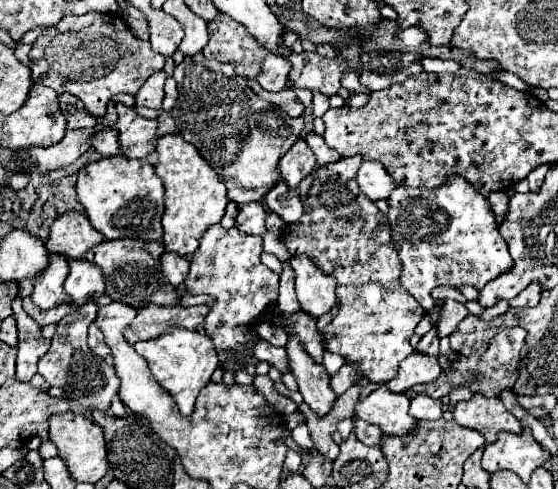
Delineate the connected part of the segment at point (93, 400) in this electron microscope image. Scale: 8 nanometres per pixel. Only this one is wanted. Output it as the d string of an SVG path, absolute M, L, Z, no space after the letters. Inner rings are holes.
M84 303L58 323L56 335L52 337L52 347L38 363L38 373L46 379L48 385L62 387L64 397L68 397L72 403L78 403L82 409L108 411L112 397L118 393L120 381L114 367L108 367L104 359L96 357L96 353L88 347L88 325L94 321L96 311L96 303Z

